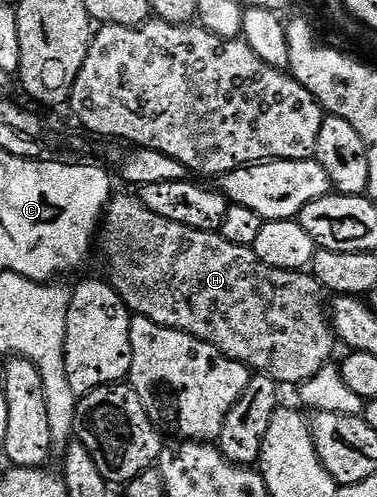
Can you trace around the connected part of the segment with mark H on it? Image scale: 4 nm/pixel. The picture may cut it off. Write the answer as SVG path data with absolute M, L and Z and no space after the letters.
M115 194L106 204L106 213L100 220L96 236L96 251L97 254L98 251L102 254L102 263L106 266L106 272L104 272L106 282L116 289L116 293L126 302L126 307L131 313L148 317L152 321L156 321L156 325L171 327L197 339L203 339L205 343L211 343L216 349L220 349L220 353L232 357L232 361L240 361L244 366L249 367L251 372L270 375L279 385L307 383L312 377L316 377L316 373L320 373L320 369L327 367L333 360L330 358L334 355L334 343L336 344L334 325L330 322L327 304L325 302L322 304L323 288L319 287L313 274L306 271L272 269L268 265L264 265L264 261L260 261L260 257L256 257L253 249L232 245L232 241L228 241L217 231L201 231L192 229L188 225L176 225L176 221L168 221L165 217L152 213L152 209L148 209L142 204L141 198L137 194Z

